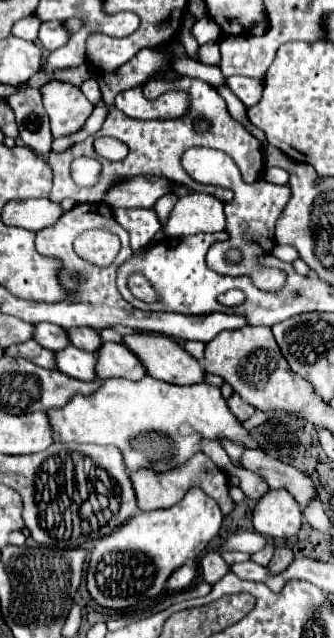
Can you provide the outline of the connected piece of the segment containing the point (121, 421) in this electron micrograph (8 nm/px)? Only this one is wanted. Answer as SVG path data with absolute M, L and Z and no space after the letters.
M152 376L140 382L110 378L94 394L76 394L64 408L52 408L52 412L46 414L60 442L114 444L122 452L128 472L148 468L156 474L164 474L180 468L188 458L200 452L202 438L214 442L230 440L246 448L260 448L252 434L232 416L220 388L206 382L176 386Z

